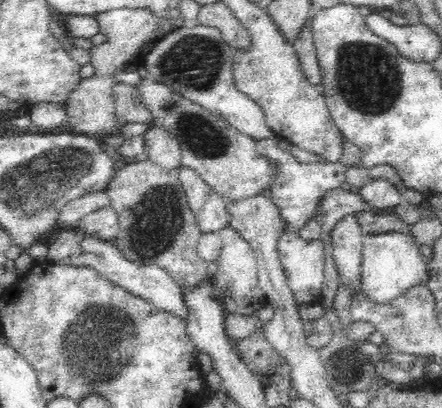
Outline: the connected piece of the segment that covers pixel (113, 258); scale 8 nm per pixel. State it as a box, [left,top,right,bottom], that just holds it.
[49,226,189,322]

